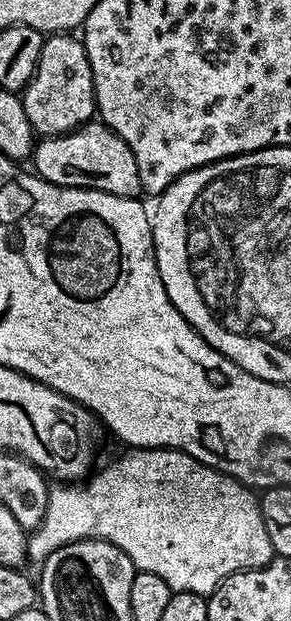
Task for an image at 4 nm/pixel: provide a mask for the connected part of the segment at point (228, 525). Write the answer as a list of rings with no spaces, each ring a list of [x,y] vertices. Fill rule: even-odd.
[[[174,447],[125,449],[125,452],[118,459],[111,460],[106,467],[100,467],[98,466],[80,485],[57,485],[57,488],[54,486],[50,490],[49,504],[43,513],[43,521],[38,527],[32,528],[29,535],[30,560],[35,561],[37,559],[36,561],[44,561],[48,555],[55,553],[55,549],[80,539],[105,539],[109,543],[116,545],[119,549],[123,549],[123,553],[127,553],[127,557],[131,557],[133,566],[138,571],[155,573],[155,577],[163,577],[163,581],[167,581],[170,592],[186,591],[187,593],[195,593],[196,595],[208,597],[212,595],[213,590],[227,576],[233,575],[237,571],[249,571],[252,567],[265,567],[275,558],[273,546],[267,537],[267,529],[263,525],[261,504],[258,496],[250,488],[246,487],[244,483],[240,483],[238,479],[233,479],[230,475],[223,474],[222,471],[211,469],[207,465],[195,461],[195,457],[191,457],[182,451],[176,451]]]

